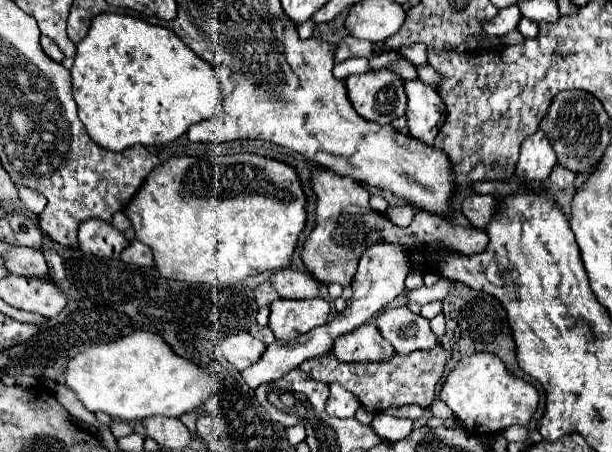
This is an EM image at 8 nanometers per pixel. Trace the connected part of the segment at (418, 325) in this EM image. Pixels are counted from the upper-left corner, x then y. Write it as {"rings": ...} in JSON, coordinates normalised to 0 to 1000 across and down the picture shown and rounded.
{"rings":[[[662,675],[629,684],[613,710],[626,750],[632,750],[649,781],[672,781],[681,772],[714,768],[701,710],[681,692],[672,692]]]}

